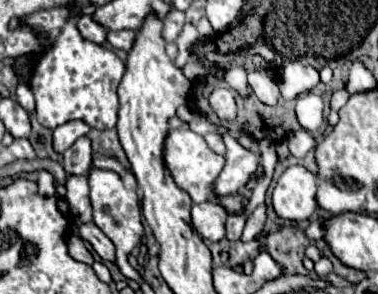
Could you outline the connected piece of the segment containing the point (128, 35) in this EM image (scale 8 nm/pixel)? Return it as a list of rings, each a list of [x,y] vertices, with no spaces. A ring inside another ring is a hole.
[[[118,30],[118,32],[108,32],[106,40],[112,44],[112,48],[122,48],[130,50],[134,42],[134,30]]]

